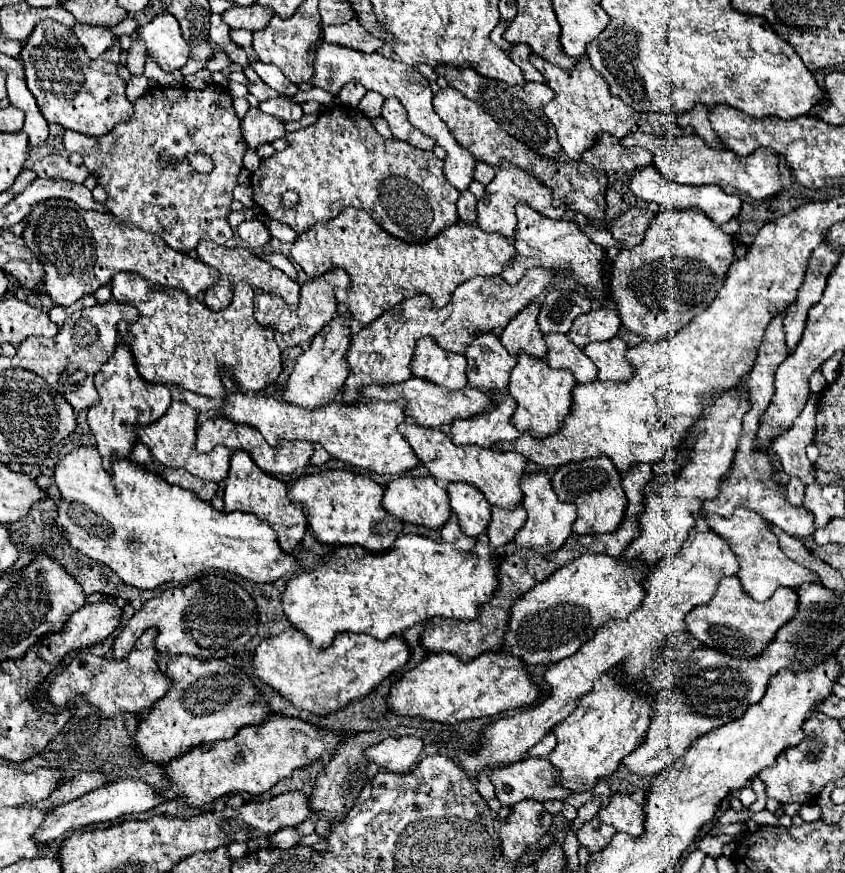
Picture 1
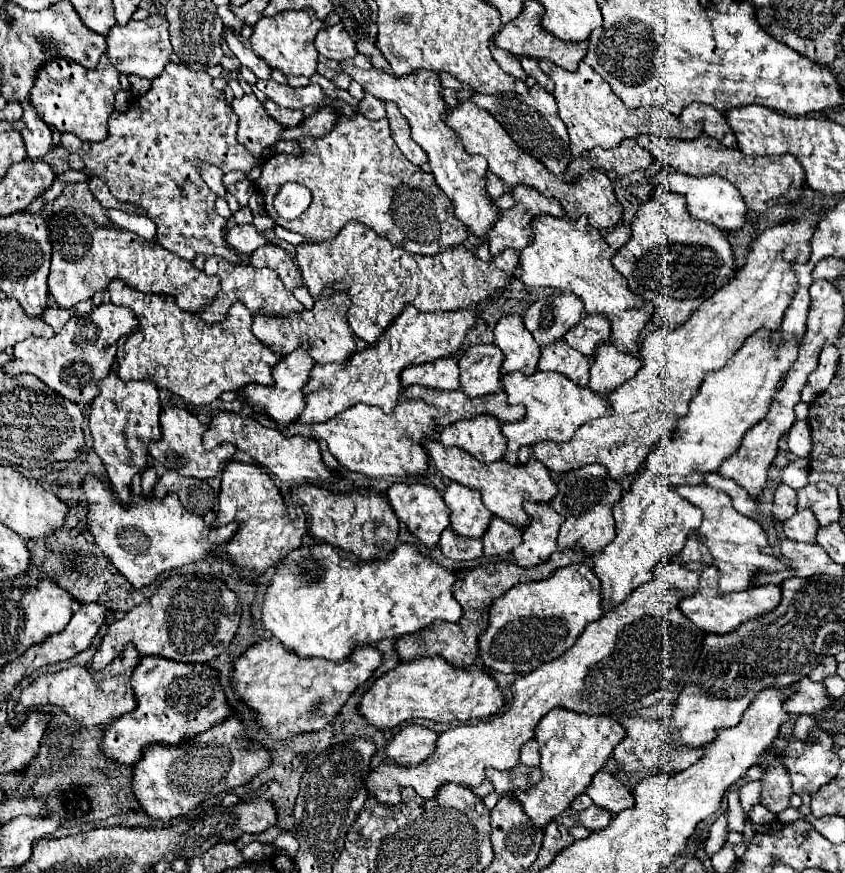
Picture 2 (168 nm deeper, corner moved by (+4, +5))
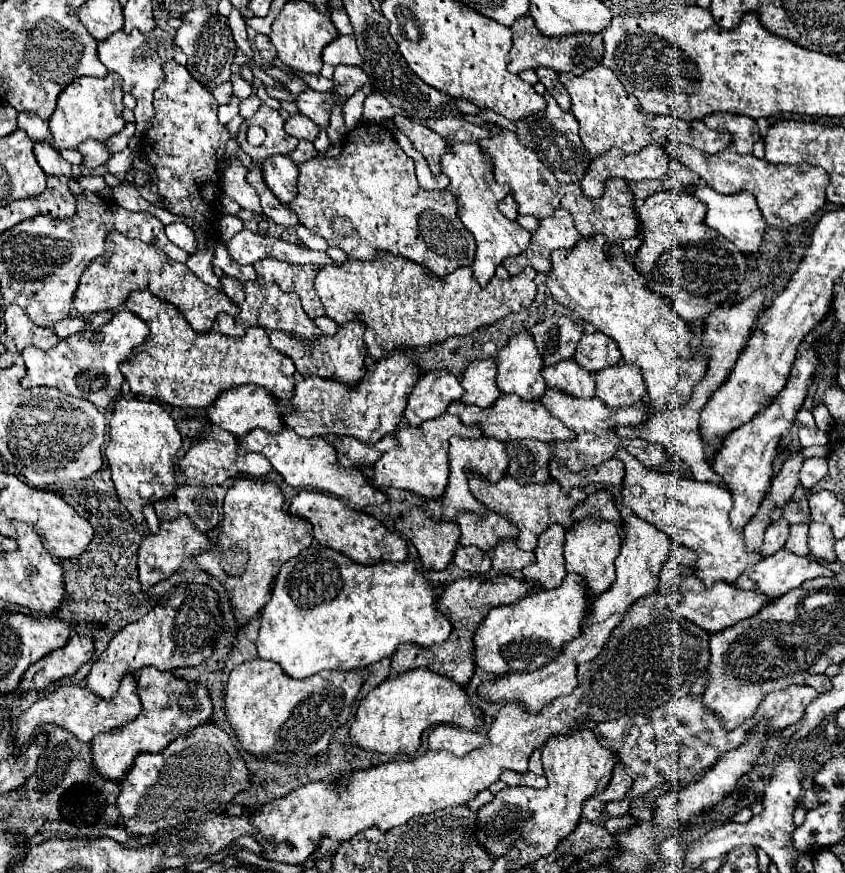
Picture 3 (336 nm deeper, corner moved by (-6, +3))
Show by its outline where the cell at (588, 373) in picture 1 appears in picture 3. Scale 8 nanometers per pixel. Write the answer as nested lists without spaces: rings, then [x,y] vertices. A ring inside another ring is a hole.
[[[573,358],[545,366],[541,370],[541,374],[543,374],[549,388],[559,388],[559,390],[579,396],[579,398],[595,396],[593,374],[583,370],[583,366],[579,366]]]

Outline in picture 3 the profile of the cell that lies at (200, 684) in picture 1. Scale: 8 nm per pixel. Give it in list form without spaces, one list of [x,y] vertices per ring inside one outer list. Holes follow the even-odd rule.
[[[151,666],[141,668],[137,678],[137,692],[143,704],[141,714],[129,724],[103,732],[95,736],[95,740],[91,740],[93,762],[97,766],[97,772],[117,782],[125,778],[125,772],[133,766],[137,754],[159,752],[167,748],[167,744],[171,744],[175,738],[185,736],[193,728],[211,722],[213,716],[213,702],[209,690],[197,682],[187,682],[183,678],[177,678],[171,672],[161,672]]]

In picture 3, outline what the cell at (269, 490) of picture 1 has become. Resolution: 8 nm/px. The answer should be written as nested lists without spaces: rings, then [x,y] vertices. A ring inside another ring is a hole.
[[[235,478],[225,494],[217,546],[195,558],[199,568],[209,572],[231,592],[233,612],[241,624],[257,616],[271,598],[271,586],[279,568],[313,542],[311,522],[289,514],[283,504],[285,498],[275,482]]]

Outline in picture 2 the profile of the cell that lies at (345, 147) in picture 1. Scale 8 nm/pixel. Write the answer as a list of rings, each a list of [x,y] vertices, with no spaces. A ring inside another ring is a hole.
[[[357,114],[355,118],[339,116],[339,124],[333,128],[333,132],[329,132],[321,140],[307,138],[305,142],[301,142],[301,146],[305,148],[303,156],[273,154],[271,158],[267,158],[263,162],[261,178],[253,182],[255,188],[265,196],[267,214],[283,228],[305,236],[309,242],[323,242],[323,240],[333,240],[341,232],[345,222],[357,220],[367,228],[375,230],[379,236],[385,236],[391,244],[421,256],[439,254],[441,250],[459,246],[467,240],[465,226],[453,216],[453,204],[449,202],[445,192],[435,184],[433,174],[425,174],[419,166],[411,164],[401,154],[401,150],[391,138],[387,120],[369,120],[361,114]],[[287,182],[299,182],[313,192],[311,206],[297,220],[285,220],[273,208],[273,198],[277,196],[279,188]]]

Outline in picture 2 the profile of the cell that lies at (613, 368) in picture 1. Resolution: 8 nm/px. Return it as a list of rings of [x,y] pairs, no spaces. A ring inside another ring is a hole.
[[[605,342],[595,350],[589,388],[595,394],[607,396],[611,390],[633,378],[639,368],[641,368],[639,358],[621,354],[619,350],[615,350],[611,342]]]

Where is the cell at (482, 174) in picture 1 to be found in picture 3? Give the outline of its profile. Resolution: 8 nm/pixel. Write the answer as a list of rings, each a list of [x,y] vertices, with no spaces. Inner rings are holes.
[[[507,194],[501,202],[499,202],[499,210],[507,216],[507,218],[517,218],[517,204],[513,200],[511,194]]]

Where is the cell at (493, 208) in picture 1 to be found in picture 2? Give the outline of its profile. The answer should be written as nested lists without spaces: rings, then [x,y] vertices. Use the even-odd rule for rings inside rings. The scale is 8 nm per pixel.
[[[517,186],[511,190],[515,198],[515,208],[503,210],[501,218],[495,222],[493,230],[489,232],[489,252],[491,256],[497,256],[499,252],[513,248],[521,252],[529,240],[533,240],[531,222],[533,218],[547,214],[555,218],[563,218],[565,210],[561,204],[553,198],[545,198],[537,190],[529,186]]]

